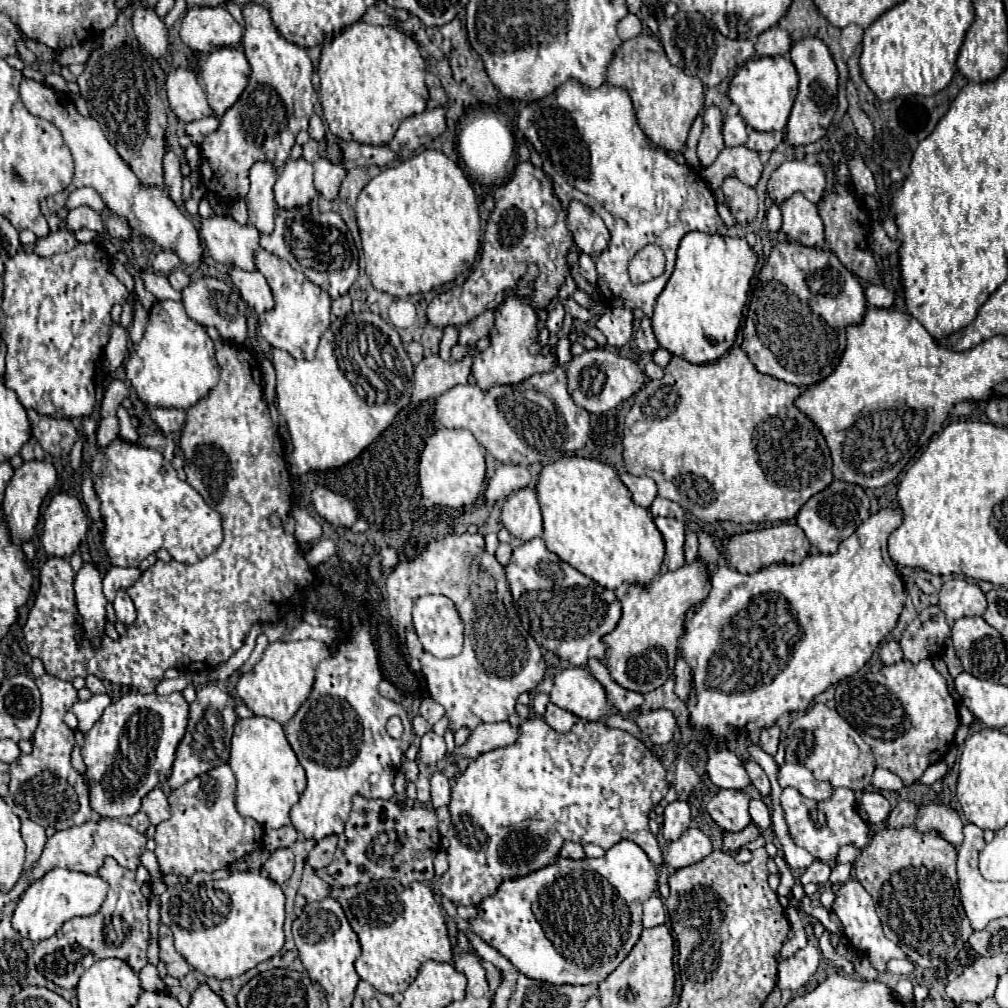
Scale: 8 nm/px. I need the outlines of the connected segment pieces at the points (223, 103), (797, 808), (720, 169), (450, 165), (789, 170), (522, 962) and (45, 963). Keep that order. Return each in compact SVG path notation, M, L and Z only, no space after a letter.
M219 48L209 54L201 68L207 102L223 116L241 96L249 80L249 62L241 48Z
M785 788L781 792L781 806L793 842L829 866L835 866L835 854L841 846L851 844L855 848L865 848L869 842L869 826L859 818L855 796L847 788L835 788L833 796L823 802L803 798L795 788Z
M733 146L721 150L719 158L701 172L701 178L711 190L717 190L725 176L735 176L747 186L757 186L763 172L763 164L755 150L747 146Z
M425 150L375 176L361 190L355 204L355 216L363 244L365 272L371 278L371 284L375 290L397 298L423 294L453 282L457 276L469 272L479 252L479 210L475 192L465 172L437 150Z
M787 160L773 170L767 184L767 192L777 204L787 200L793 192L801 192L807 200L817 204L825 192L825 184L825 172L821 164L809 164L805 160Z
M621 840L615 846L611 846L605 856L601 858L583 858L583 860L567 860L567 858L555 858L555 864L545 866L543 870L535 870L523 878L511 878L507 882L503 882L499 886L499 890L485 898L483 902L479 902L477 906L477 916L469 918L469 928L481 936L489 946L493 946L497 952L501 952L521 974L525 974L527 978L533 980L541 980L541 982L549 982L549 984L573 984L573 986L597 986L601 980L605 980L631 952L631 948L637 944L643 924L641 924L641 916L643 916L643 904L657 892L657 868L653 866L653 862L647 858L647 854L631 840Z
M107 858L97 874L109 884L107 898L99 912L89 918L73 918L65 922L57 930L57 934L39 942L33 952L37 970L61 988L75 988L81 974L103 958L119 958L127 962L135 972L139 972L147 964L145 954L149 946L149 902L145 900L141 888L135 882L135 872L121 868L113 858Z

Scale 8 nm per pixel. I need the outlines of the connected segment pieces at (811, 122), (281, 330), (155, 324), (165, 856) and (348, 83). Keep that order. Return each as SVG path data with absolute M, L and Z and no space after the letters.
M801 38L791 48L791 60L799 74L799 94L787 122L785 140L793 146L805 146L819 140L837 110L837 68L827 44L819 38Z
M259 248L255 254L255 268L267 278L267 284L273 292L275 306L259 314L259 332L273 346L287 350L295 360L311 360L315 356L321 334L329 326L331 316L331 298L329 294L315 286L305 274L295 272L287 262L275 258L275 254Z
M163 300L155 302L153 308L149 310L149 324L145 328L143 340L135 346L135 350L129 354L125 362L125 374L133 388L137 390L137 396L143 404L147 406L161 406L161 408L189 408L219 382L219 366L215 360L213 352L213 342L205 334L203 326L193 322L187 314L183 304L173 302L173 300Z
M219 766L195 776L169 796L171 818L155 832L155 856L163 872L191 876L193 872L213 872L231 866L245 854L261 848L263 828L253 818L245 818L235 808L235 776L231 768Z
M363 20L347 26L333 40L323 44L319 70L321 78L321 106L323 116L331 132L341 140L355 140L369 146L385 146L395 136L395 130L405 118L421 114L427 110L429 90L425 86L425 60L419 54L419 46L413 38L405 36L393 26L373 26Z

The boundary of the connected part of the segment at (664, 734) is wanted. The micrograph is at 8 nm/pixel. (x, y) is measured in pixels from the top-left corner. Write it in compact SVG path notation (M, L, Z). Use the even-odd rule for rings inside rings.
M651 710L647 714L641 714L637 720L637 726L641 728L643 734L649 736L649 740L655 744L655 746L663 746L667 744L673 734L675 734L675 728L677 728L677 718L675 714L671 714L671 710Z

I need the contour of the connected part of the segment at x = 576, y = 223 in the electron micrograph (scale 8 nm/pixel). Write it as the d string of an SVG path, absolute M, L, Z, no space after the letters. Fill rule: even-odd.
M577 200L567 204L567 228L581 252L589 256L603 252L603 246L609 242L609 230L605 228L603 220L589 206Z

